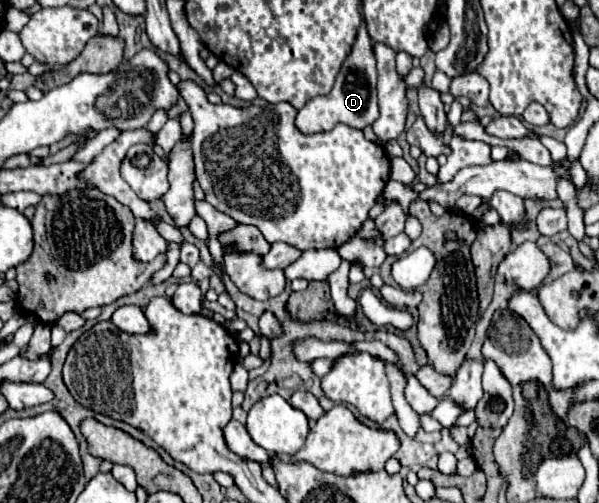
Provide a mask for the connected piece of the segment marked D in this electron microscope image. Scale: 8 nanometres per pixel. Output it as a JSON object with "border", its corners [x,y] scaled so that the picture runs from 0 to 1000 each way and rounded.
{"border":[[[604,38],[594,85],[588,89],[578,121],[568,133],[568,145],[561,149],[558,173],[544,193],[528,193],[514,201],[494,233],[494,249],[508,264],[528,264],[528,260],[551,260],[561,245],[578,245],[594,256],[608,256],[611,249],[621,249],[631,237],[631,209],[628,209],[628,117],[621,101],[621,78],[611,62],[611,46]]]}

